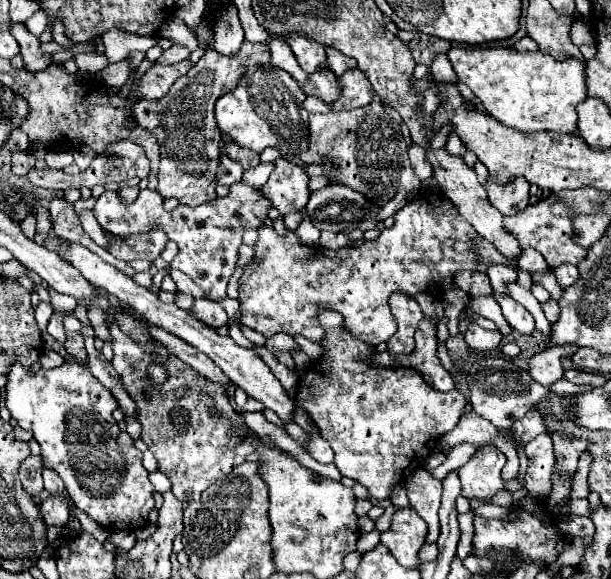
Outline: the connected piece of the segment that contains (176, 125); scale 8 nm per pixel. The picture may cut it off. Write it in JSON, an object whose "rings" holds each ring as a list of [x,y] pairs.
{"rings":[[[243,41],[241,49],[233,57],[207,49],[189,73],[173,83],[165,97],[157,101],[139,101],[135,105],[137,123],[143,129],[149,129],[161,145],[157,193],[163,199],[175,197],[183,205],[199,205],[217,197],[215,187],[221,157],[221,131],[215,121],[215,101],[237,87],[249,65],[265,65],[267,61],[269,49],[265,43]]]}

